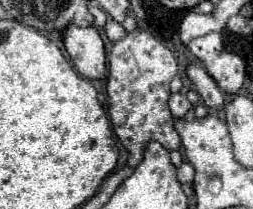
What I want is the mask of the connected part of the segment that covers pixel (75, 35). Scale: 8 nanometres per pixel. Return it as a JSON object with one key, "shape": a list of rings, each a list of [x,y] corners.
{"shape":[[[75,27],[65,29],[65,49],[73,59],[77,71],[87,79],[101,79],[105,75],[105,47],[99,31],[95,27]]]}

